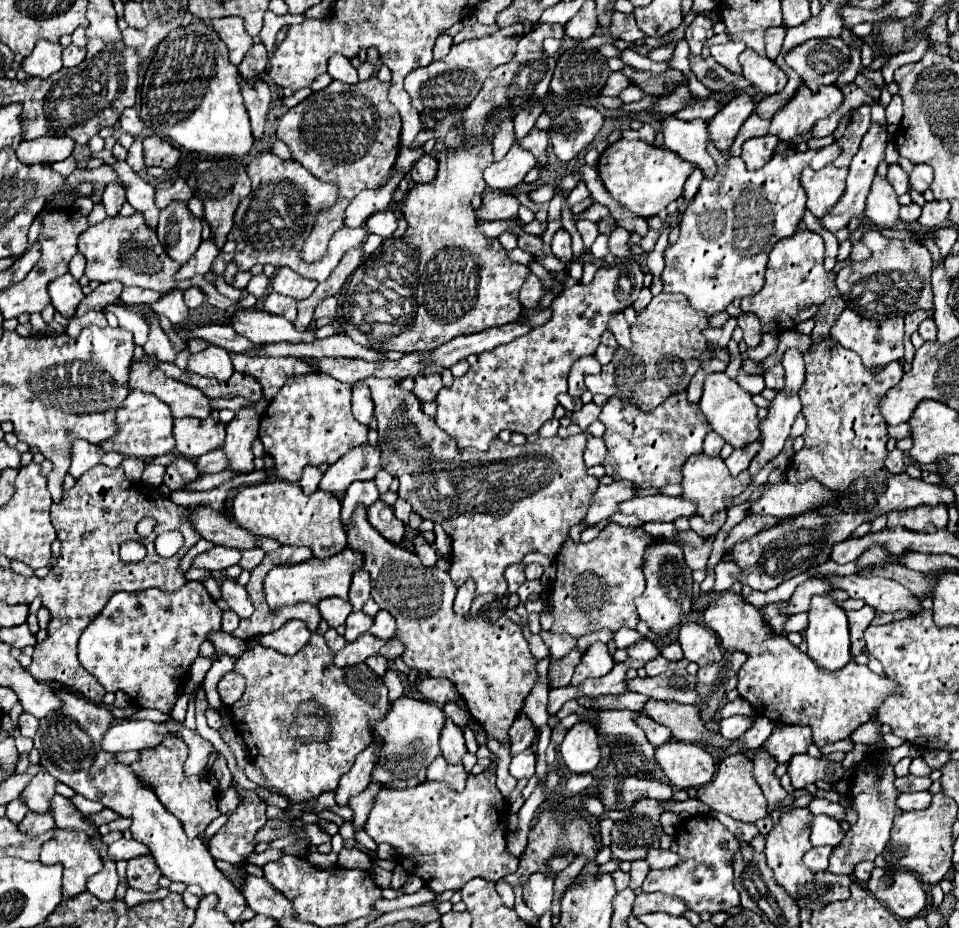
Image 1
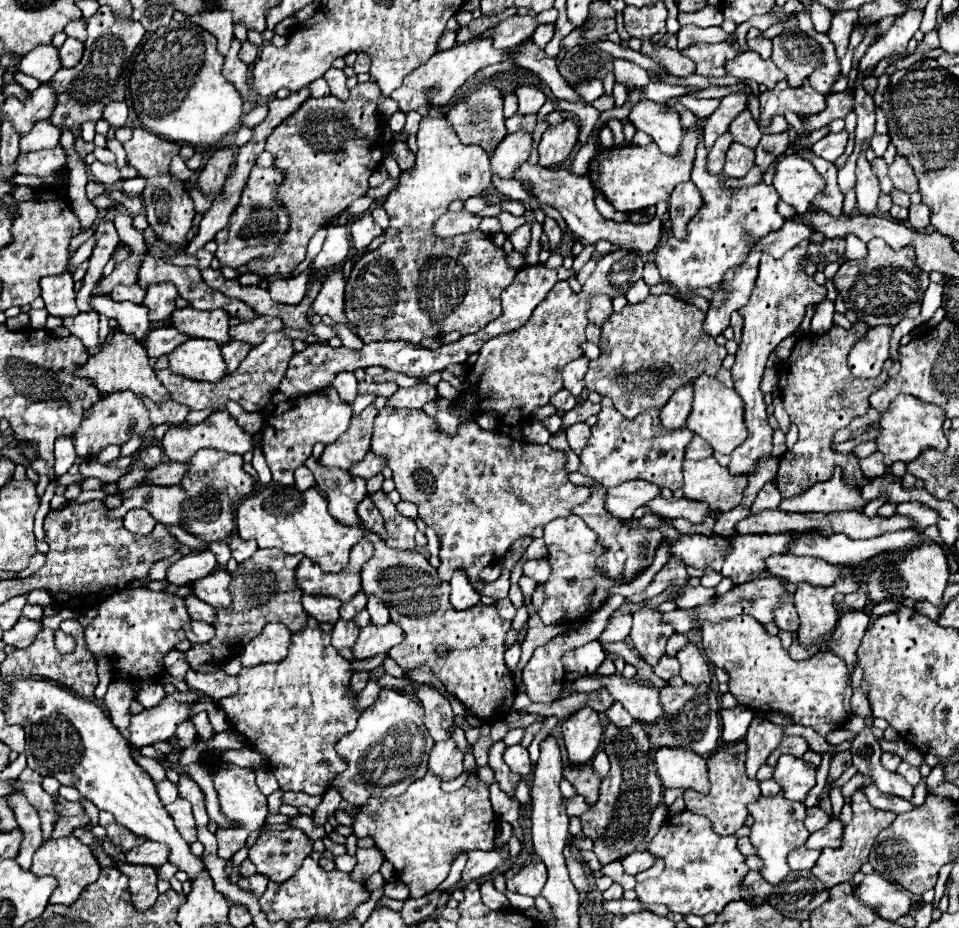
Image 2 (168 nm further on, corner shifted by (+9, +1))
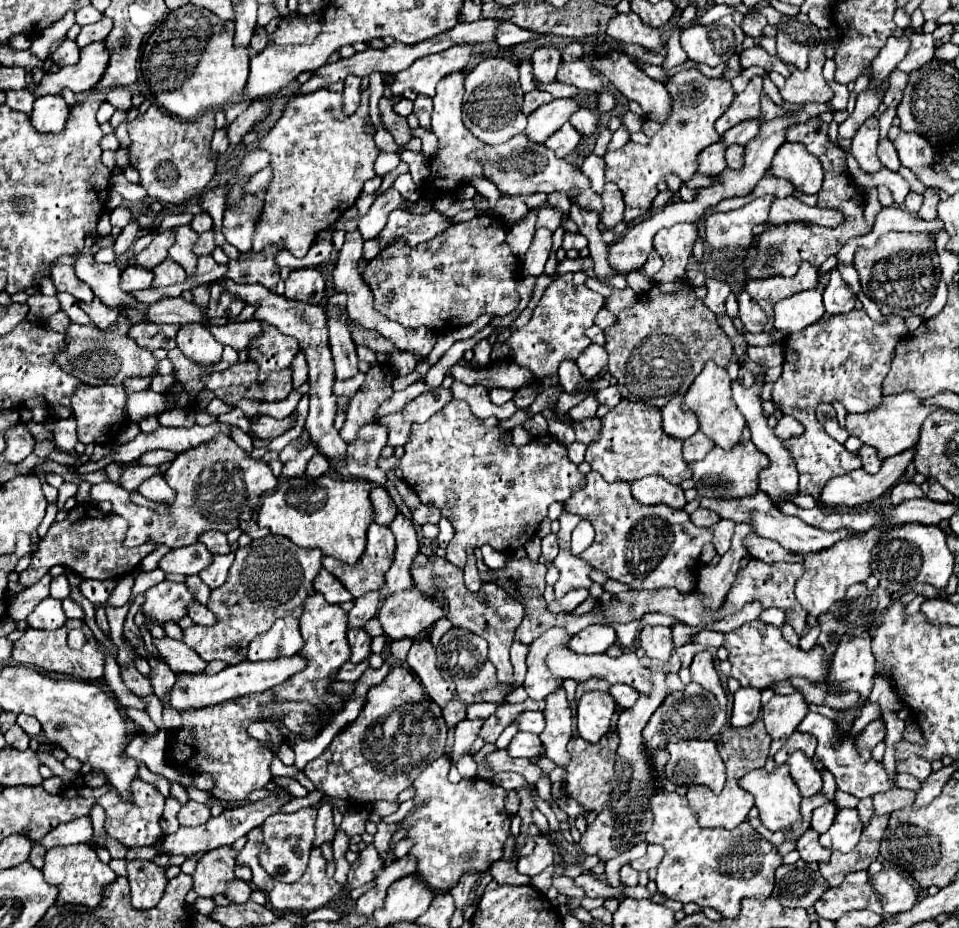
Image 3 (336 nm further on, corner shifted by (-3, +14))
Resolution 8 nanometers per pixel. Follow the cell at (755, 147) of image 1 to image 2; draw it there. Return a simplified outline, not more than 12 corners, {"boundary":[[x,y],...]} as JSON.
{"boundary":[[732,143],[722,173],[744,177],[754,165],[754,149]]}

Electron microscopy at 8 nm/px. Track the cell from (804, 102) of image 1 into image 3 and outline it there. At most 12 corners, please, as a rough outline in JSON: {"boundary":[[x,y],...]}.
{"boundary":[[826,42],[806,70],[792,70],[780,96],[786,102],[828,102],[834,92],[822,76]]}

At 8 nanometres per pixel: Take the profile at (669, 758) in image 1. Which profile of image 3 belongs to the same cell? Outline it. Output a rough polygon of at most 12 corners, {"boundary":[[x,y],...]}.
{"boundary":[[712,740],[668,744],[676,786],[720,794],[726,768]]}

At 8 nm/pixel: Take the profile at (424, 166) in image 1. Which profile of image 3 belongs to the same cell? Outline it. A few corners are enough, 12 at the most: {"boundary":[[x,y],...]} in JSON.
{"boundary":[[380,100],[382,122],[398,146],[412,140],[406,118],[392,110],[392,100]]}

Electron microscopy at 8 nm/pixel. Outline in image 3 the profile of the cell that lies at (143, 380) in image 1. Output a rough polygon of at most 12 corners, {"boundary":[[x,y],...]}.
{"boundary":[[70,322],[56,360],[86,384],[154,376],[152,350],[116,330]]}

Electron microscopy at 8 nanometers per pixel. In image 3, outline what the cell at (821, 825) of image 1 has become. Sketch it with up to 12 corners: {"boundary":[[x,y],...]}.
{"boundary":[[840,808],[820,844],[850,852],[864,824],[854,808]]}

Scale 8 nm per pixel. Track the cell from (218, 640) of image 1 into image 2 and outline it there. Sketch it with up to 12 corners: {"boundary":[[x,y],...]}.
{"boundary":[[202,621],[184,625],[184,633],[192,643],[208,643],[214,627]]}

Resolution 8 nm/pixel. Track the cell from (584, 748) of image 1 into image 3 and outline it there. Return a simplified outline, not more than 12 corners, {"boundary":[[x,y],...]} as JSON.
{"boundary":[[586,692],[578,702],[578,734],[600,742],[616,702],[608,692]]}

